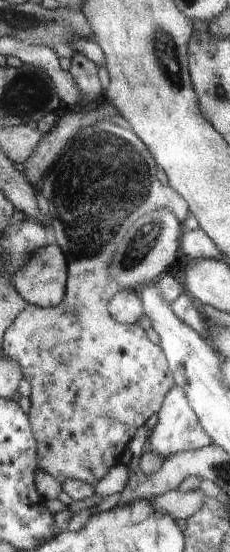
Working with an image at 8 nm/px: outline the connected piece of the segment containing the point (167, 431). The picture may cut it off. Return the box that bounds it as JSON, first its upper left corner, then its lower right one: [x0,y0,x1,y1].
[147,384,214,460]

